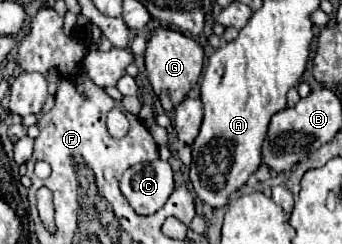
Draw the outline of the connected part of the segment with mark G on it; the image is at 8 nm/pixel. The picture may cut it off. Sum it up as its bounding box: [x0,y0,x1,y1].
[145,28,203,112]

